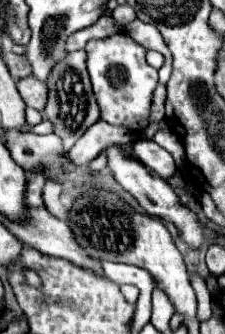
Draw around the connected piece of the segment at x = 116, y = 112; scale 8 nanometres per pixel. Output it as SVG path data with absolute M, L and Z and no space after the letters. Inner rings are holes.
M120 32L108 38L90 40L86 44L86 68L102 120L112 126L124 126L136 134L148 126L152 92L158 84L158 70L146 62L144 54L144 46L136 44L128 34Z

